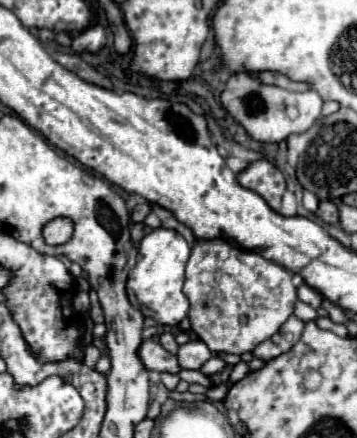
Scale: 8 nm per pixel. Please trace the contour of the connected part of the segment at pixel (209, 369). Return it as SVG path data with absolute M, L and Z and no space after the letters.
M212 357L210 361L206 361L202 367L200 367L200 371L204 373L204 375L214 375L214 373L218 373L218 371L222 371L224 369L224 361L222 359L218 359L218 357Z

